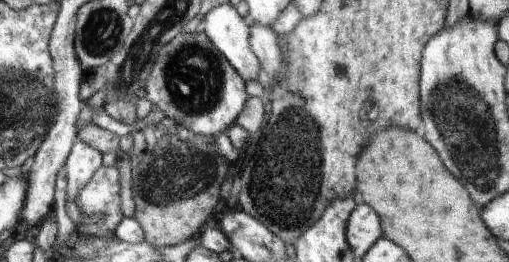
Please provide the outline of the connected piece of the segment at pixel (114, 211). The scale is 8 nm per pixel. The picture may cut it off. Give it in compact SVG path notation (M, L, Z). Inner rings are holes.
M116 163L112 166L103 164L96 170L92 179L82 187L77 195L77 206L88 216L101 216L101 222L106 230L114 231L116 225L122 221L122 211L120 211L120 171Z

